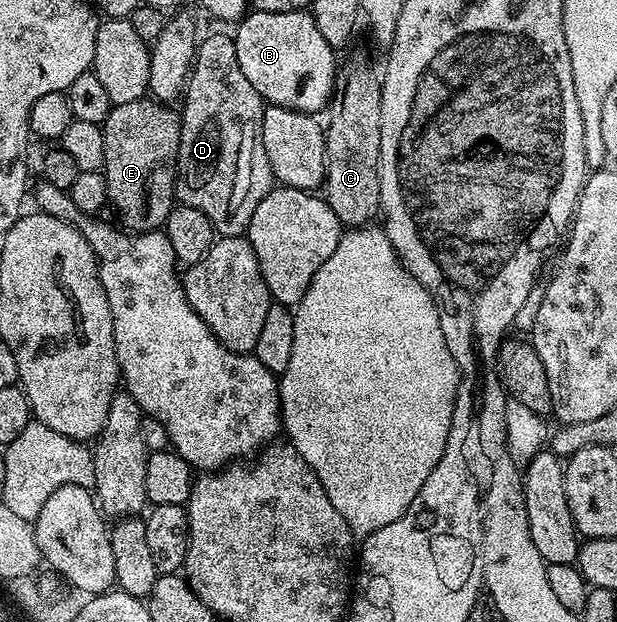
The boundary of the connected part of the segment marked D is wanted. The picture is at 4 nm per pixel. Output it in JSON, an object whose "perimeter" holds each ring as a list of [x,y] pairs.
{"perimeter":[[[227,32],[201,38],[180,105],[182,126],[174,195],[178,205],[204,211],[218,237],[243,236],[256,203],[275,184],[262,142],[263,108],[261,95],[240,71],[233,36]]]}

